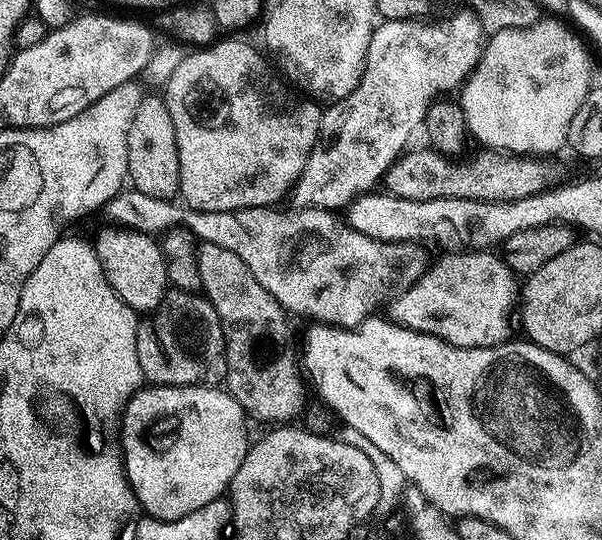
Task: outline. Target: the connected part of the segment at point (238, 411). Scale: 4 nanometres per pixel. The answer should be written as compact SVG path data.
M147 385L136 391L121 416L123 468L127 471L136 504L142 510L144 507L150 518L168 523L189 517L189 513L197 513L197 509L209 505L209 501L220 498L230 488L237 469L241 469L241 461L247 456L247 423L249 419L241 404L218 386Z

